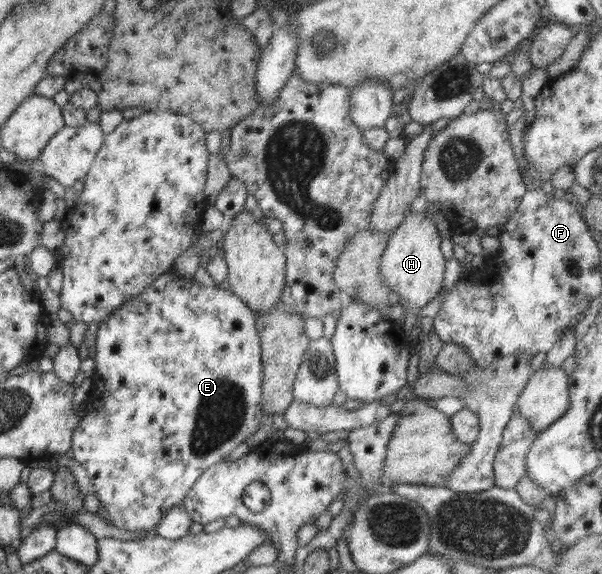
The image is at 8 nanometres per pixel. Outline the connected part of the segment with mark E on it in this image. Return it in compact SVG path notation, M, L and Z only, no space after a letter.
M172 266L149 284L147 289L128 299L118 310L111 312L110 318L100 324L100 330L96 334L96 346L89 359L93 362L93 372L96 374L92 378L94 388L89 390L90 410L79 419L78 426L74 429L69 455L86 469L100 503L98 516L102 520L125 531L151 532L170 508L182 504L183 498L204 470L227 458L247 436L255 434L261 423L264 415L261 405L263 366L255 314L244 300L232 291L220 289L217 284L206 287L195 278L189 279L180 275Z

